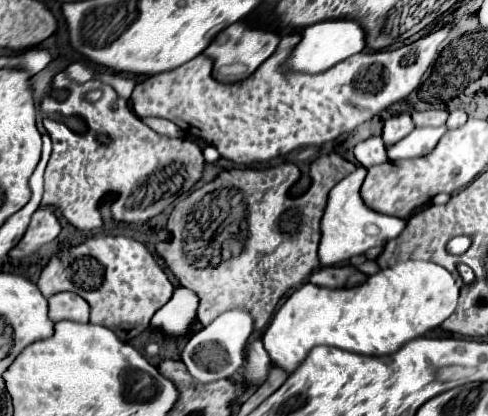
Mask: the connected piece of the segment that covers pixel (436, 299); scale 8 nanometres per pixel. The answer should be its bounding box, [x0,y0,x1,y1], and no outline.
[263,259,459,375]

